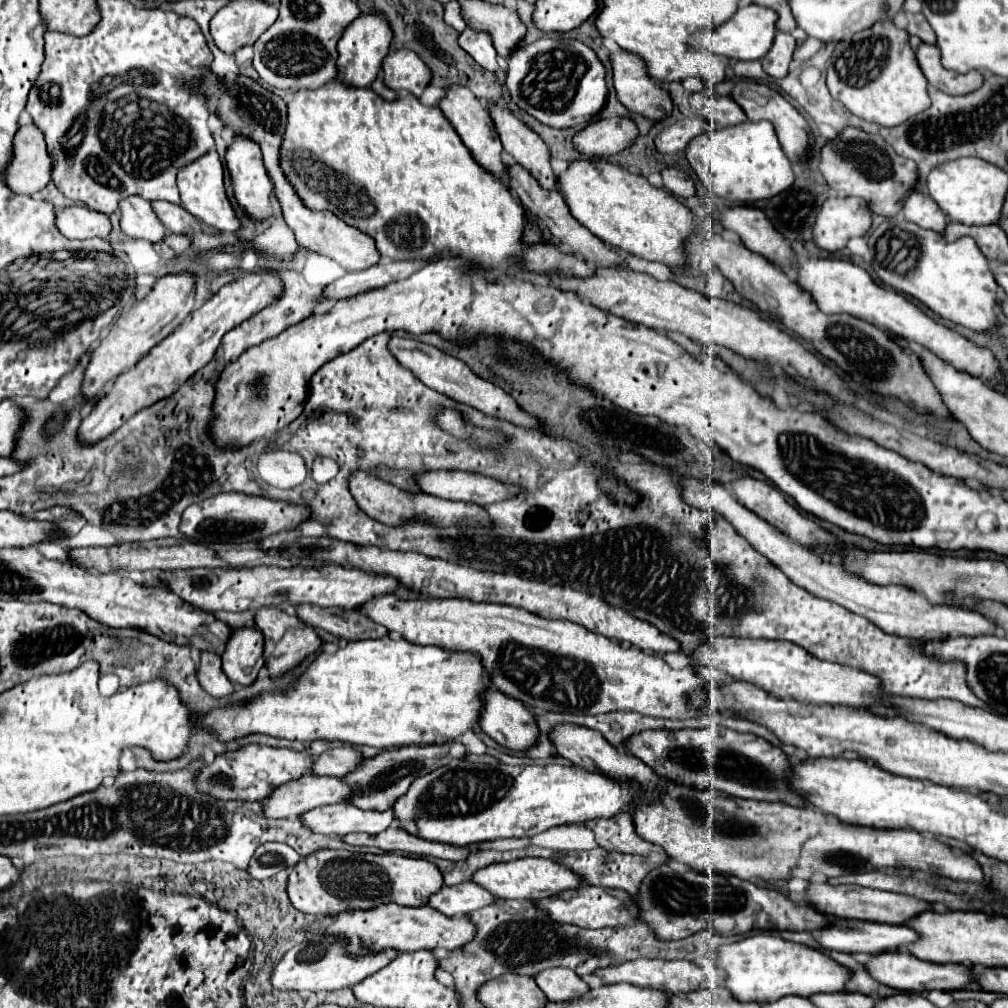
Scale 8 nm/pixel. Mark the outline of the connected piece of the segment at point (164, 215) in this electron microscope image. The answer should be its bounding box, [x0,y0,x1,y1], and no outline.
[152,201,196,235]

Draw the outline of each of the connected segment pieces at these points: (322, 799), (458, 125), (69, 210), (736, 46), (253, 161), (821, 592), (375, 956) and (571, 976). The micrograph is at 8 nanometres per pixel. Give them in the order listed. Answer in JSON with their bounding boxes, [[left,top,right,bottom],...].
[[264,775,354,819],[440,87,506,183],[56,207,110,239],[692,3,778,61],[226,133,272,221],[682,477,1002,639],[272,935,398,991],[536,969,590,1001]]

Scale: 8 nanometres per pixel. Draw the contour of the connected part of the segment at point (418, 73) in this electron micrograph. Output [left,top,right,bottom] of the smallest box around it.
[382,49,432,97]

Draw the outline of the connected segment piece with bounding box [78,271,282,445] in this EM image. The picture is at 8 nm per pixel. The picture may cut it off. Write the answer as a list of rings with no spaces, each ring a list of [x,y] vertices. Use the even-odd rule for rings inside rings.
[[[274,271],[246,273],[244,277],[224,285],[216,295],[212,295],[206,305],[192,311],[178,329],[156,343],[150,353],[142,357],[132,369],[118,375],[94,405],[82,411],[82,423],[78,429],[78,437],[82,439],[82,443],[90,445],[106,439],[106,435],[112,435],[116,427],[122,427],[138,411],[152,407],[160,399],[170,397],[178,387],[182,387],[182,383],[186,383],[186,379],[190,379],[198,369],[210,363],[224,333],[270,305],[274,299],[280,297],[280,293],[282,281]]]

